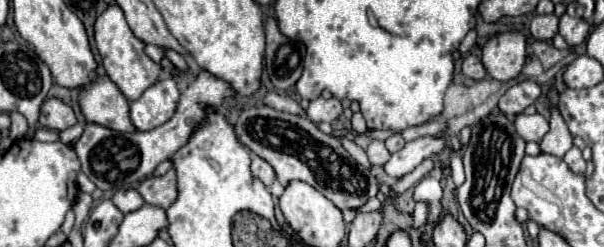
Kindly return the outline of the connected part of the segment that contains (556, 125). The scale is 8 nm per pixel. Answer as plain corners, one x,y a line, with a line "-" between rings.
551,89
549,91
549,99
551,99
551,111
553,111
553,117
551,117
551,129
549,133
543,137
543,141
539,143
541,151
543,153
549,153
549,155
555,155
555,157
563,157
571,147
573,147
573,137
563,121
563,117
559,115
559,111
555,109
555,103
557,103
557,91

